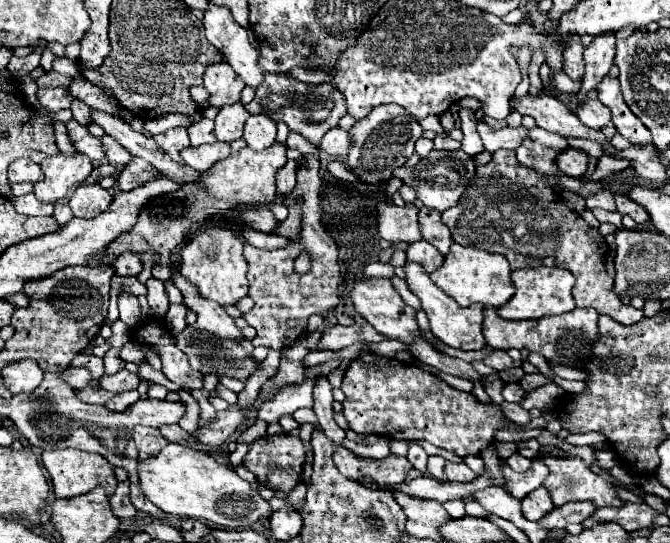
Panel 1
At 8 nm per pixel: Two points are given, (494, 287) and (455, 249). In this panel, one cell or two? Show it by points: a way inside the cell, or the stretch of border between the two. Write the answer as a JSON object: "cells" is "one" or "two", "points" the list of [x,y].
{"cells":"one","points":[[475,280]]}

